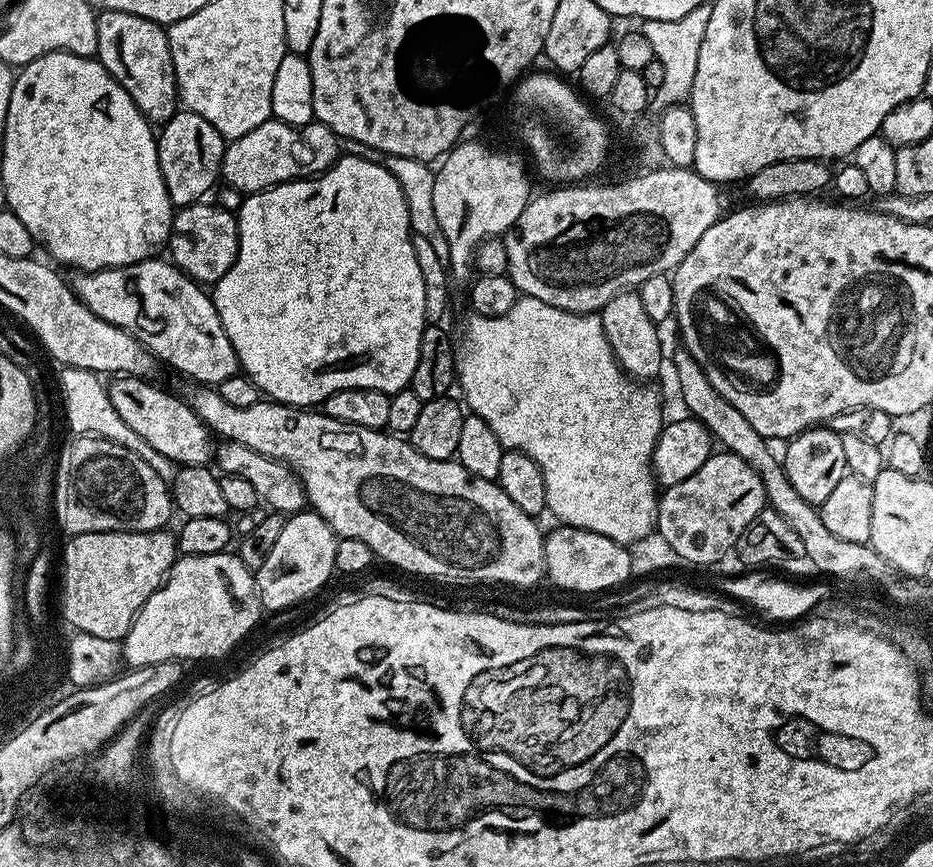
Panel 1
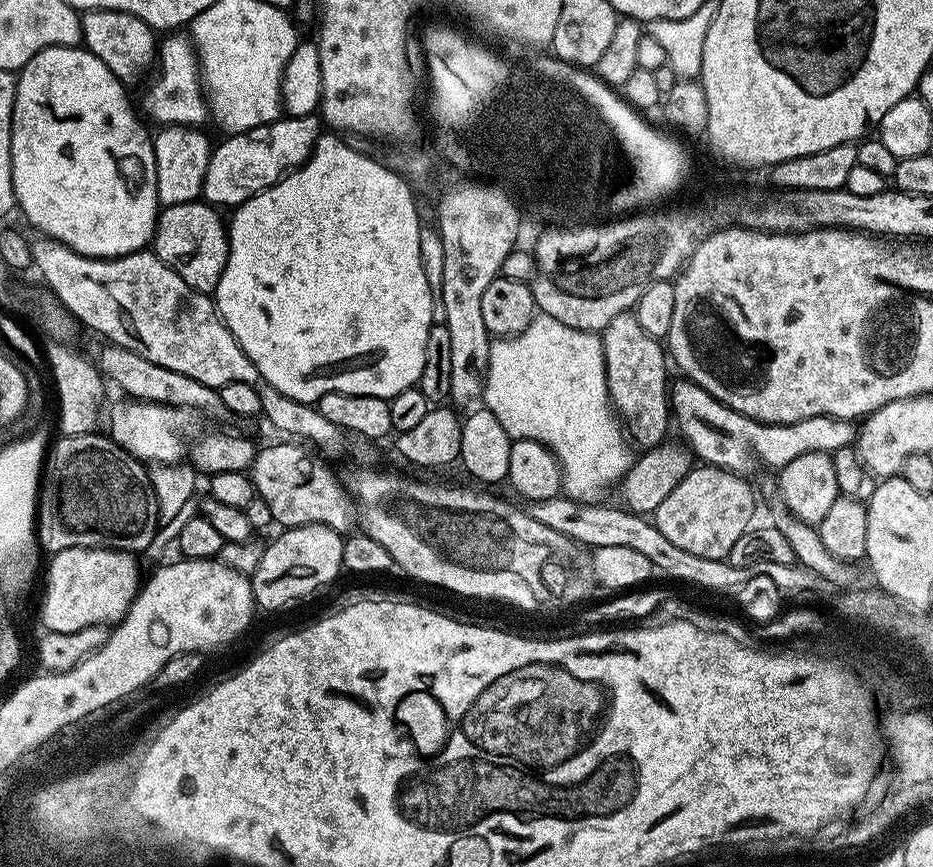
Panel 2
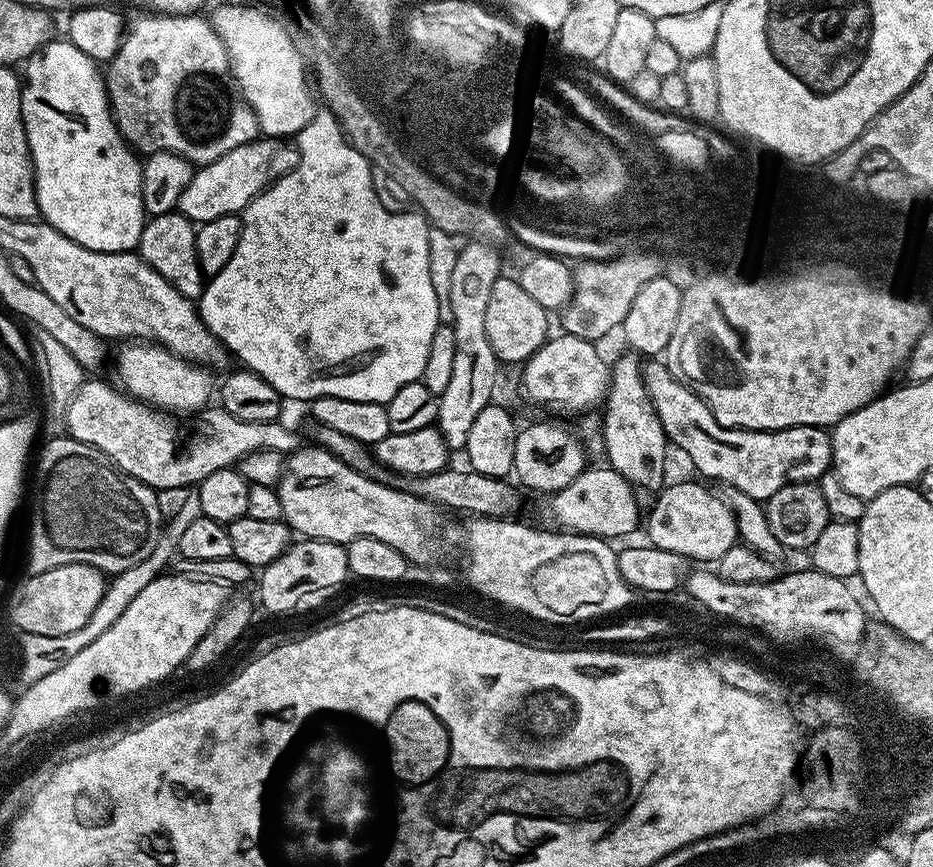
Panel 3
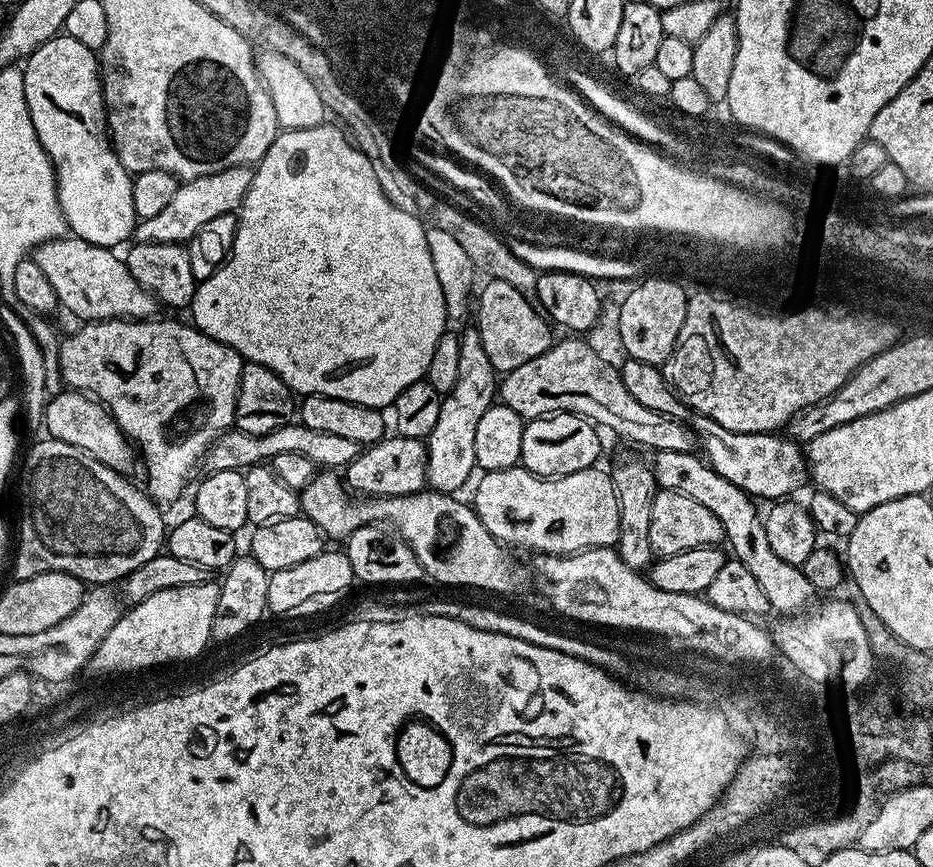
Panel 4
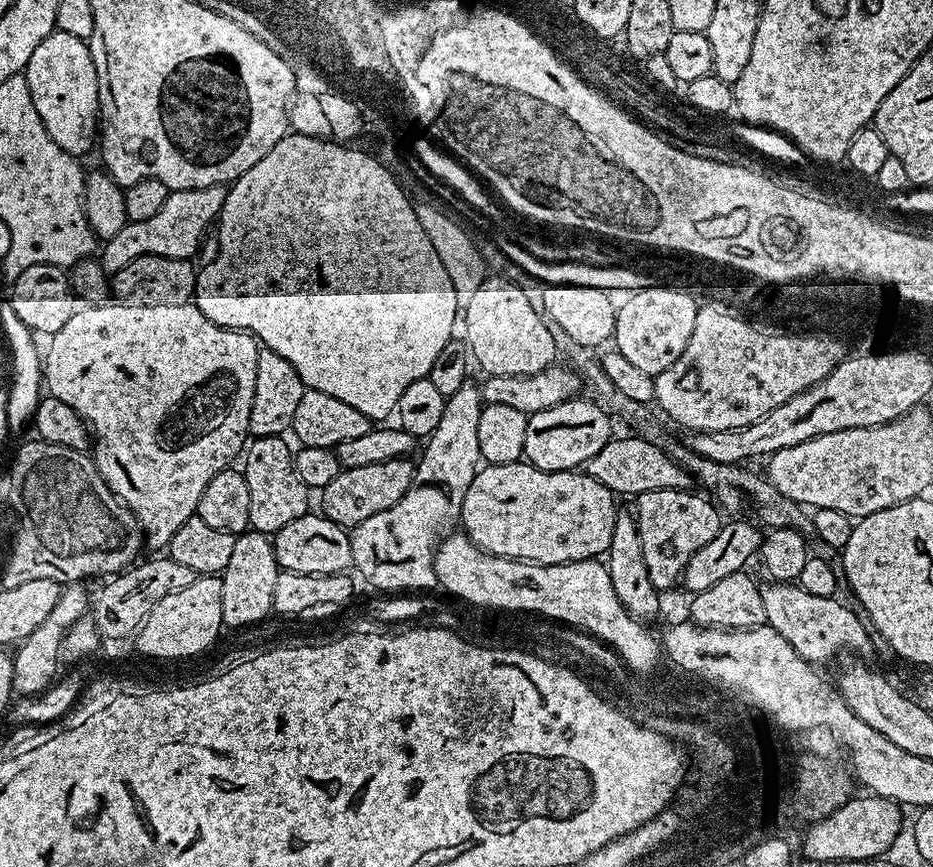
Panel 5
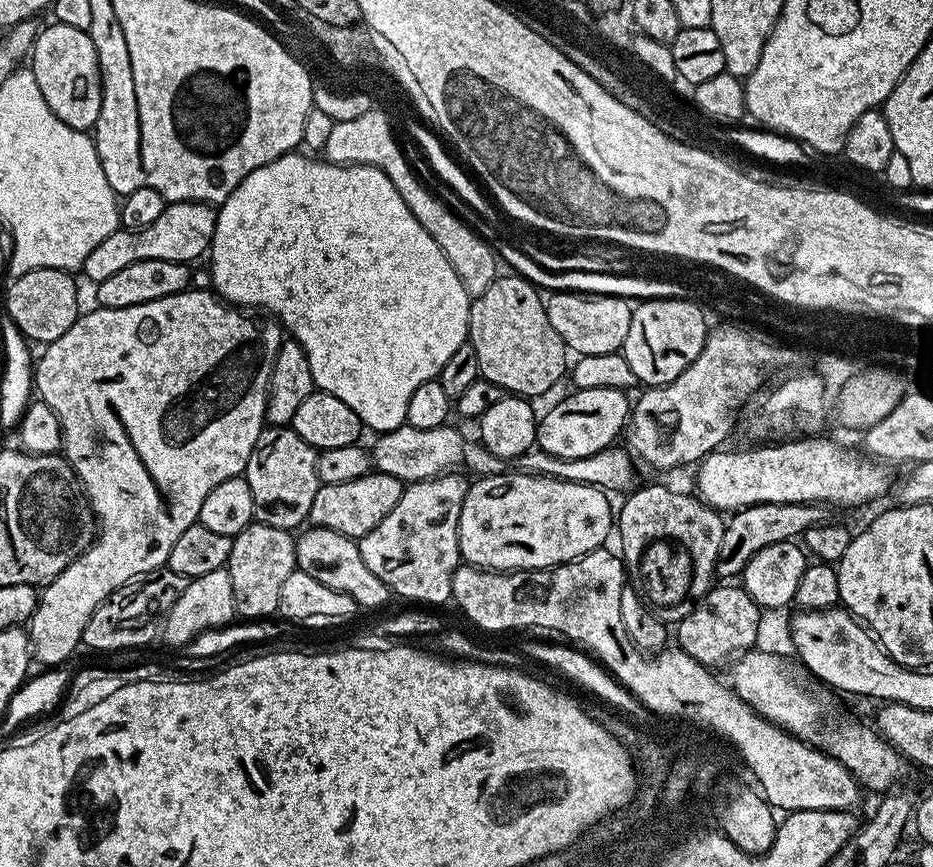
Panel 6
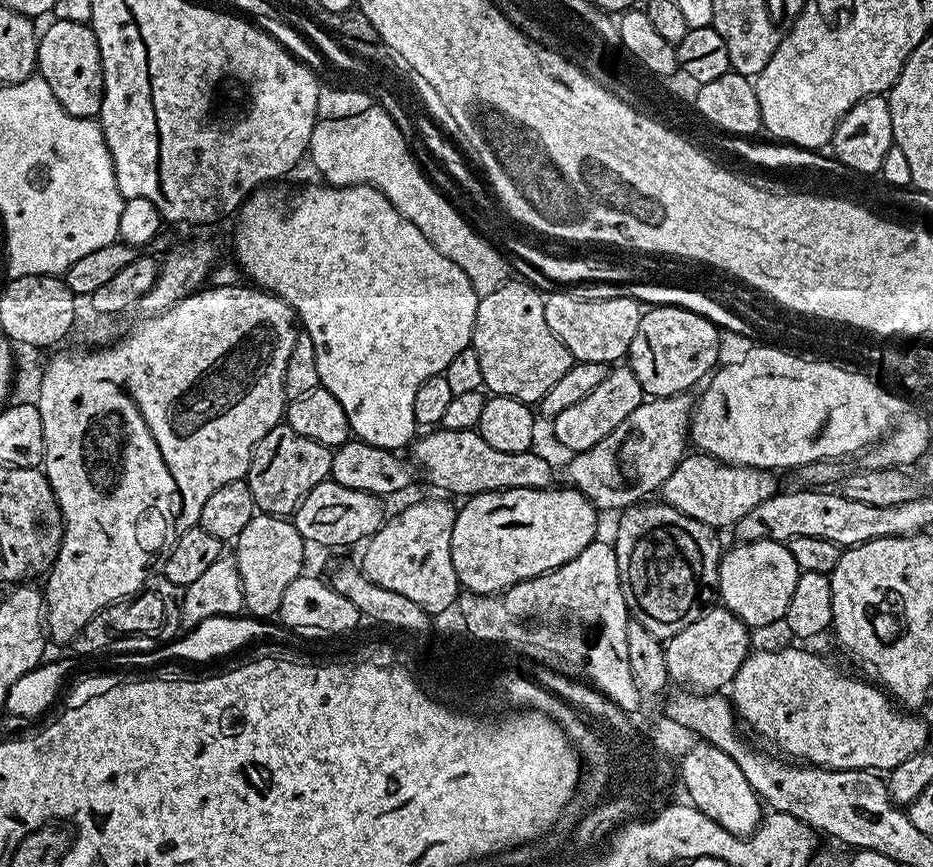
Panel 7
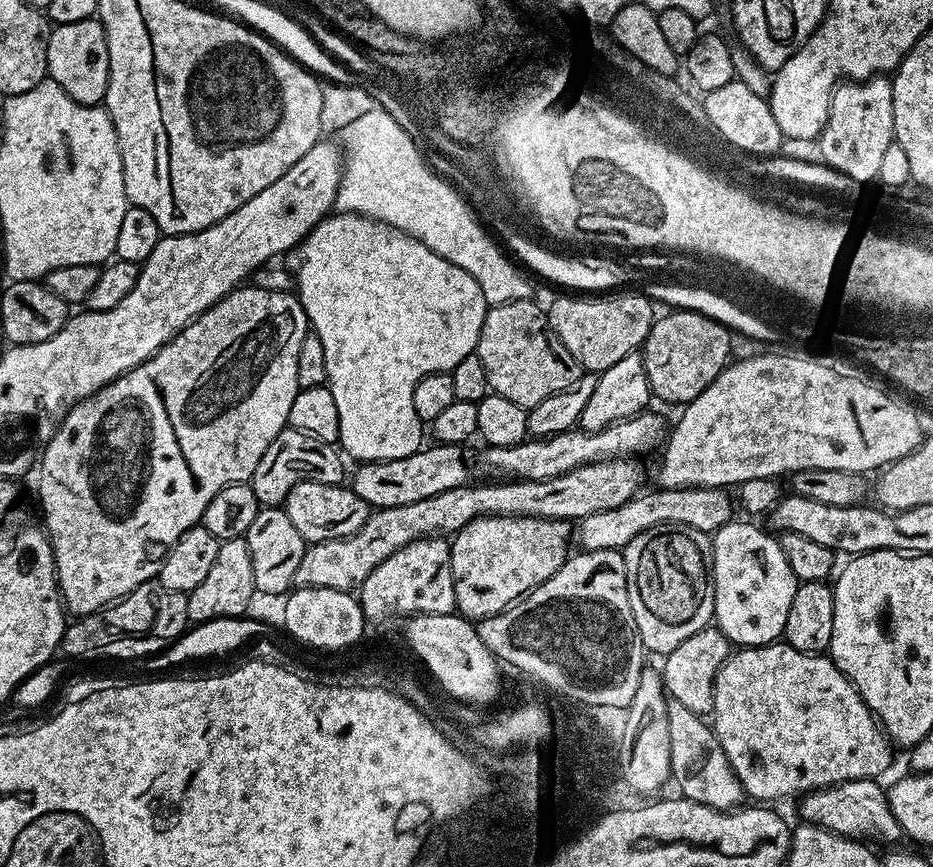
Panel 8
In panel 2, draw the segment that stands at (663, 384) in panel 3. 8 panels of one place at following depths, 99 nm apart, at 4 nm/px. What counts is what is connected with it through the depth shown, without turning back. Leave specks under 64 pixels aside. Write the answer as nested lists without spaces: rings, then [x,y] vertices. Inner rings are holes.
[[[680,378],[677,384],[675,381],[671,385],[670,412],[675,427],[677,424],[684,435],[683,443],[697,461],[712,464],[715,468],[725,468],[743,477],[755,470],[756,456],[766,467],[779,470],[786,466],[786,462],[794,462],[794,458],[802,458],[811,452],[831,454],[849,447],[854,440],[854,424],[851,420],[815,416],[802,418],[793,424],[762,424],[726,407],[705,388],[687,378]]]

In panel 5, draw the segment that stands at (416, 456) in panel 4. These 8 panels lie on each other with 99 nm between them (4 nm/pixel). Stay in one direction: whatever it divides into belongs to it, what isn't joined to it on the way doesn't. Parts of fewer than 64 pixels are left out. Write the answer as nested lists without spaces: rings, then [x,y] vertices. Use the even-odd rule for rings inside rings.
[[[399,456],[386,462],[370,462],[370,466],[354,466],[344,468],[319,493],[319,511],[330,522],[340,525],[345,530],[351,530],[357,524],[366,522],[373,514],[382,514],[382,510],[390,510],[410,490],[410,482],[416,473],[416,465],[411,459]]]

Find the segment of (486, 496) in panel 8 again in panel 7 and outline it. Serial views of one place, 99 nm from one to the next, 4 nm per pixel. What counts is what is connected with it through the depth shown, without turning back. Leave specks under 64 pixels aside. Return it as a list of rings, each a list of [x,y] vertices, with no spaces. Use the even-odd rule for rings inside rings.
[[[688,394],[645,399],[604,443],[590,452],[578,452],[571,457],[568,464],[571,485],[600,512],[621,512],[645,501],[652,492],[659,491],[670,474],[674,474],[689,451],[693,411],[694,400]]]

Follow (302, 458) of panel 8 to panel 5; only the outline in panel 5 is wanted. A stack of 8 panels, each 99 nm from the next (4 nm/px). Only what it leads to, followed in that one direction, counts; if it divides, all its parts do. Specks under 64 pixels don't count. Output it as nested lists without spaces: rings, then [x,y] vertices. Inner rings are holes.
[[[257,436],[243,453],[242,471],[246,486],[250,486],[250,528],[253,532],[275,534],[294,518],[309,515],[310,490],[298,478],[293,449],[288,449],[284,436]]]

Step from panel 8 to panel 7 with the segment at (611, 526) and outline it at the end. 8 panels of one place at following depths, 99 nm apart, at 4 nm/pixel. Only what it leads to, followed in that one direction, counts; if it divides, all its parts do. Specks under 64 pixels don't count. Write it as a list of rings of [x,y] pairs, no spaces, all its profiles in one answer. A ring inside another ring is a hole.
[[[703,454],[685,455],[680,465],[666,478],[659,488],[663,503],[674,506],[682,514],[690,518],[698,518],[706,526],[717,530],[731,529],[739,520],[746,518],[758,502],[766,502],[766,498],[776,495],[778,485],[771,471],[763,468],[743,468],[737,464],[723,464],[712,456]]]

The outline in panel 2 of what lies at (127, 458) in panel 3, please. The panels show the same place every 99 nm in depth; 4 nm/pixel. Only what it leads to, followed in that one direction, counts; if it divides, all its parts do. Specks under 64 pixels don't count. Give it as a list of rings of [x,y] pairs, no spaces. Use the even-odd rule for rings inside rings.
[[[131,398],[121,401],[121,404],[114,405],[108,412],[106,432],[119,448],[129,452],[135,460],[152,466],[181,463],[189,455],[190,445],[201,435],[202,416],[194,410]]]

